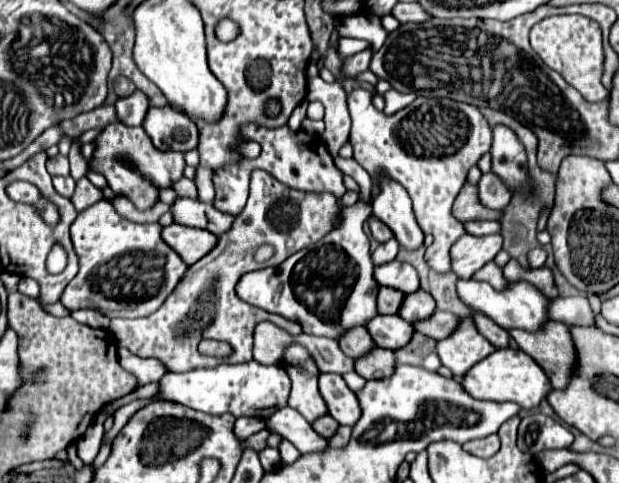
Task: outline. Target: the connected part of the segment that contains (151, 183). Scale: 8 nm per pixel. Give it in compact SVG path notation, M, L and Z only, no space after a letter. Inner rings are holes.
M111 123L103 129L103 133L97 137L97 149L95 149L91 163L93 163L93 167L101 169L101 173L107 177L109 187L117 195L129 197L139 209L151 207L157 201L157 187L171 187L171 183L175 183L177 179L183 177L183 167L185 167L183 153L159 151L157 147L153 147L151 139L145 135L145 131L141 127L125 127L121 123ZM119 153L129 155L135 161L137 171L117 165L117 161L113 161L113 159Z

